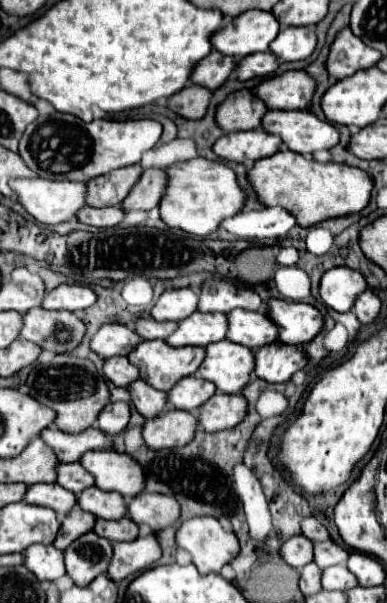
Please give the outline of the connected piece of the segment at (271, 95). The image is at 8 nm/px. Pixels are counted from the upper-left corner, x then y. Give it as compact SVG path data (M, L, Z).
M285 71L253 87L253 95L257 95L267 109L307 109L313 91L315 81L305 71Z

